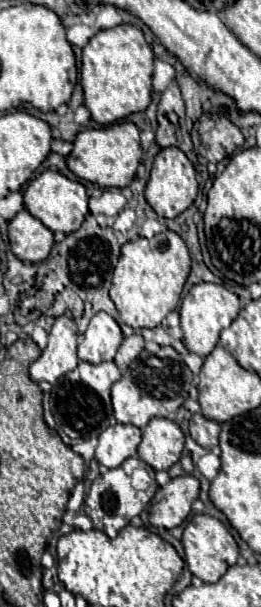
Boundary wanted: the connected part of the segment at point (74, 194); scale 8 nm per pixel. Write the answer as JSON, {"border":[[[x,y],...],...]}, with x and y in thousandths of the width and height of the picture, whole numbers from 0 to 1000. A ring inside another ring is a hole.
{"border":[[[172,280],[157,283],[142,293],[126,293],[111,300],[111,306],[96,310],[88,316],[88,336],[96,336],[96,346],[157,362],[157,369],[172,376],[188,376],[195,382],[241,382],[241,386],[264,386],[280,379],[303,379],[303,372],[318,369],[326,356],[341,353],[341,343],[333,343],[333,320],[326,320],[326,310],[287,300],[287,297],[264,297],[249,293],[241,287],[226,283],[203,283],[203,280]]]}

